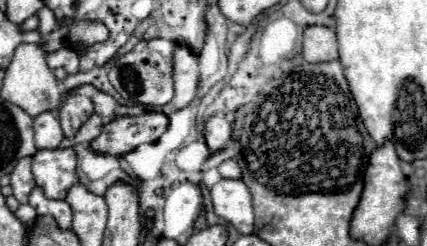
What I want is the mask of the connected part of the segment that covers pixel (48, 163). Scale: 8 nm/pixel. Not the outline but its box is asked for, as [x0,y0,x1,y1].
[32,149,78,199]

